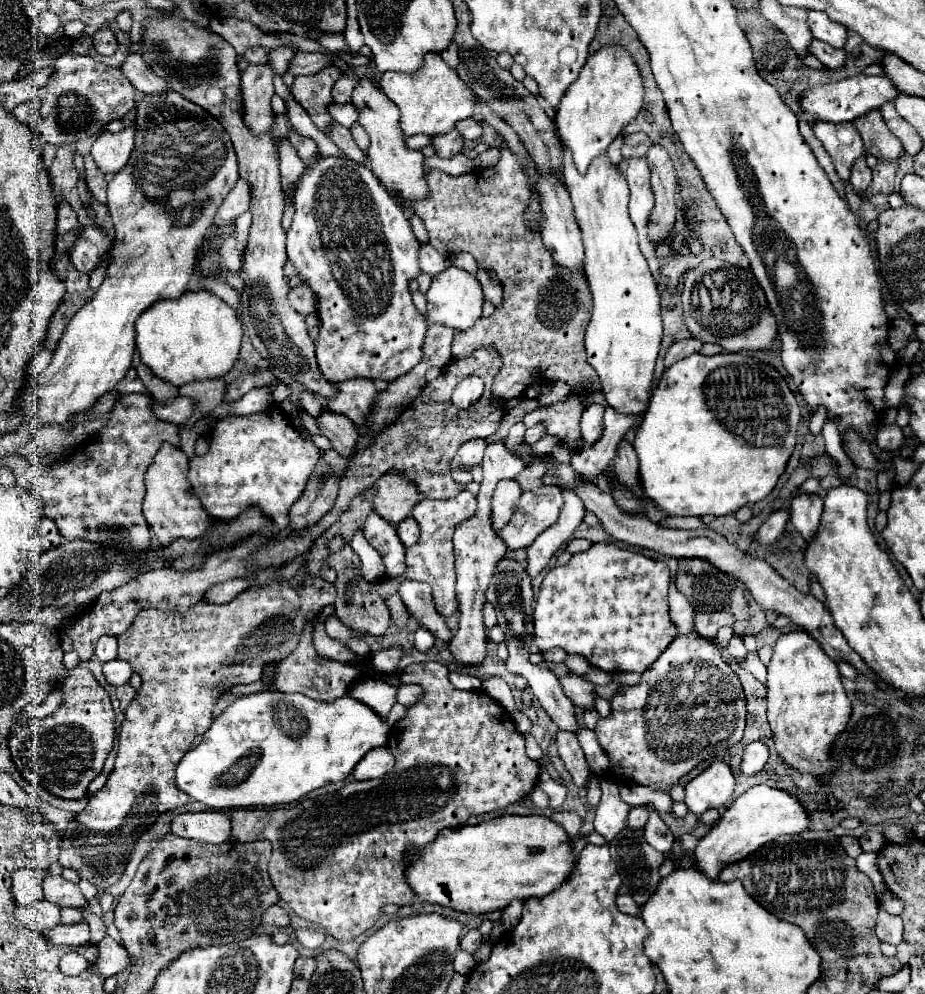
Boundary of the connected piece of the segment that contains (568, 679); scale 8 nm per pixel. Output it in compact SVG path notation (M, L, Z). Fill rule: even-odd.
M563 675L561 679L561 687L565 691L565 695L583 711L595 709L595 687L585 679L585 677L577 677L577 675Z

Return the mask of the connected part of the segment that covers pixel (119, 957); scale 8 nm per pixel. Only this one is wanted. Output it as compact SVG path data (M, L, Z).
M105 937L97 947L99 947L101 955L99 955L99 961L93 965L93 969L99 971L103 977L111 977L123 969L133 967L131 957L127 957L127 953L125 953L127 949L123 949L123 945L119 945L115 939Z

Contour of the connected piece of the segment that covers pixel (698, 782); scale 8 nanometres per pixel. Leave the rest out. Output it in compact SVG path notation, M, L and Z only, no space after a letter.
M725 761L711 763L703 773L685 785L685 805L691 813L701 815L707 809L719 809L733 795L735 777Z

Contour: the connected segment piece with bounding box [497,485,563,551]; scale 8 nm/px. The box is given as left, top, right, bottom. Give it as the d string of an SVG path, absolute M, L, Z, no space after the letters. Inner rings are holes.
M543 485L537 491L523 491L509 525L497 531L497 535L505 541L507 551L529 547L531 541L543 533L543 529L557 521L561 507L563 497L559 487Z

